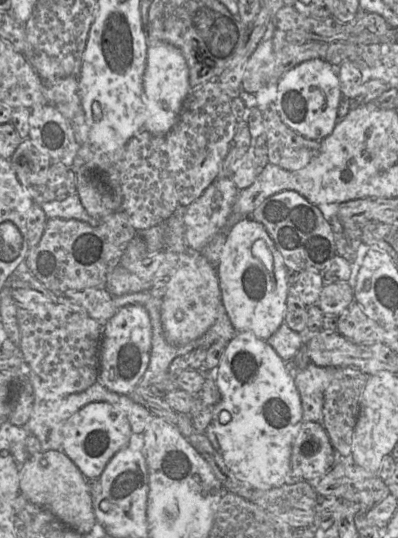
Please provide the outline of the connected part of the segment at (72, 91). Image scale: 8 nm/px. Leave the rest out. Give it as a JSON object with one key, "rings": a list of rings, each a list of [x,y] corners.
{"rings":[[[78,76],[43,80],[43,93],[49,104],[54,105],[67,120],[73,120],[81,113]]]}

